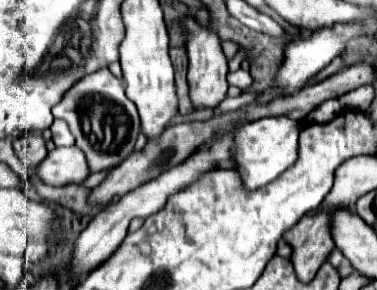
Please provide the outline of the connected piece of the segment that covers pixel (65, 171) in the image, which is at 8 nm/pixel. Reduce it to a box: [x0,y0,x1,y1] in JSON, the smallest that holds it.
[35,147,89,187]

